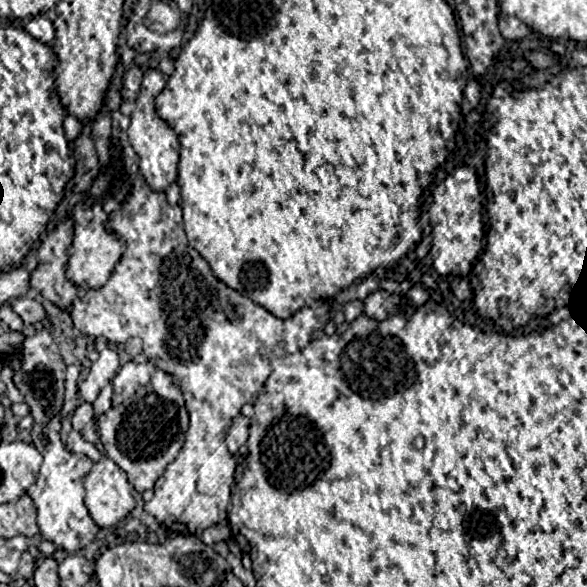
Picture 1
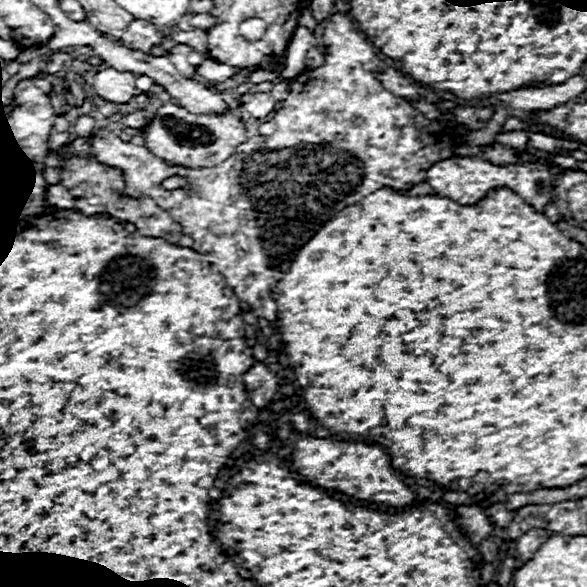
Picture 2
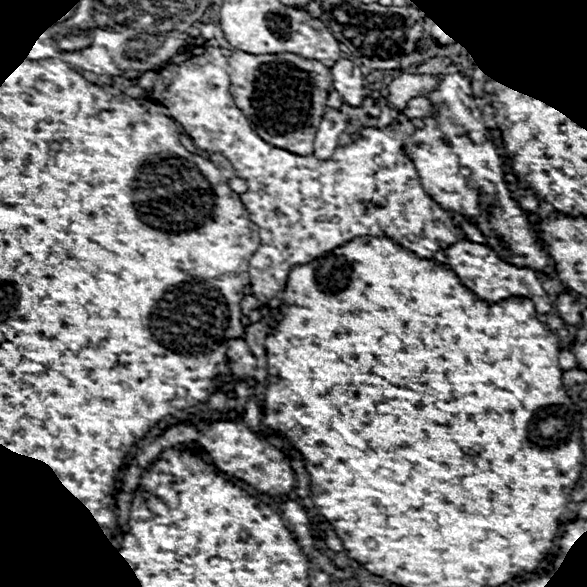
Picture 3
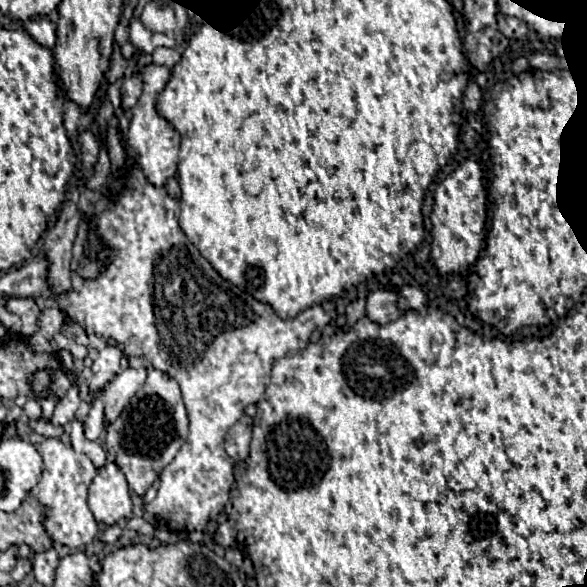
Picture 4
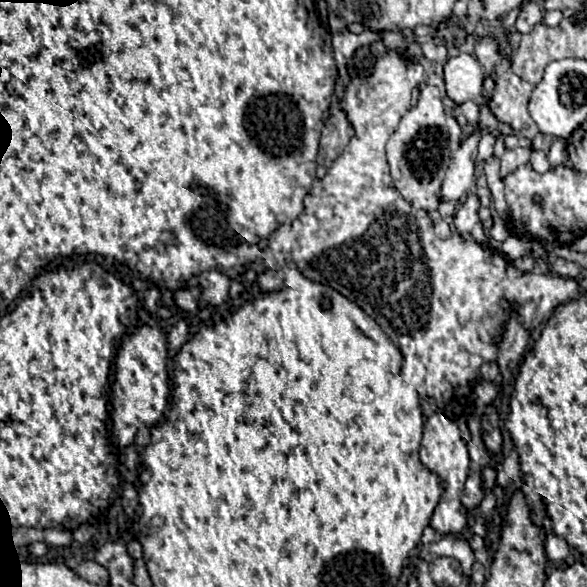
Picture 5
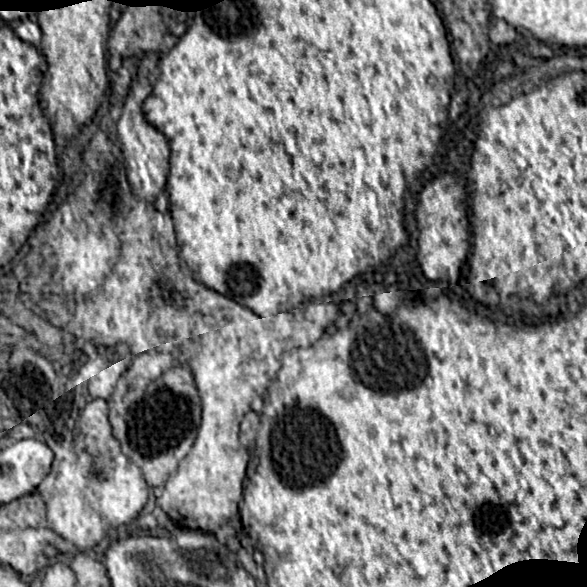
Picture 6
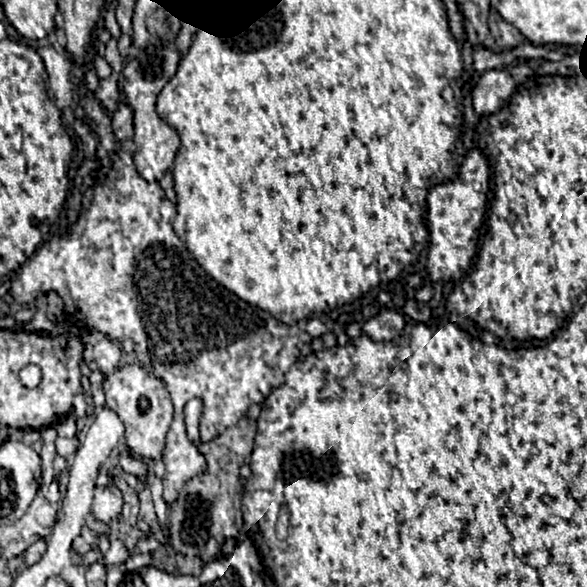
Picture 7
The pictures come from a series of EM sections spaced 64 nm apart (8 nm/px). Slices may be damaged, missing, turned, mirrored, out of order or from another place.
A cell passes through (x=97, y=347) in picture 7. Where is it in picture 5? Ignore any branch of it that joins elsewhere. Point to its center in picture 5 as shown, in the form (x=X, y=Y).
(x=466, y=214)

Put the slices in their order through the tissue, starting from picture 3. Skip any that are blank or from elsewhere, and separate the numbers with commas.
3, 6, 1, 4, 5, 2, 7

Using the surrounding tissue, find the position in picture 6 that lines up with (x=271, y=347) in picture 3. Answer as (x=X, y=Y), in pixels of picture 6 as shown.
(x=338, y=282)

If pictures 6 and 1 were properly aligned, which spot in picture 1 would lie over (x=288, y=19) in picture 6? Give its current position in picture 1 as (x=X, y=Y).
(x=300, y=15)

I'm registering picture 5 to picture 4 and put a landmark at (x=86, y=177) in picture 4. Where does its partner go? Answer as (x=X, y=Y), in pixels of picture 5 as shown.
(x=495, y=398)

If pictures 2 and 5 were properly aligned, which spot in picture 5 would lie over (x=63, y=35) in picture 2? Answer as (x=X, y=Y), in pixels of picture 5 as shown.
(x=502, y=18)

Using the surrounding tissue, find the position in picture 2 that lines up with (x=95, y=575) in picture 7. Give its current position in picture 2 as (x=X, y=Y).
(x=46, y=66)

